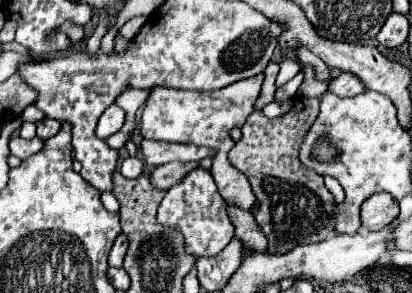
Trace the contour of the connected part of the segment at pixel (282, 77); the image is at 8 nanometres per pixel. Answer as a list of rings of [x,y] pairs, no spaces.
[[[284,59],[279,67],[280,70],[276,79],[277,88],[291,80],[301,69],[299,63],[290,59]]]

